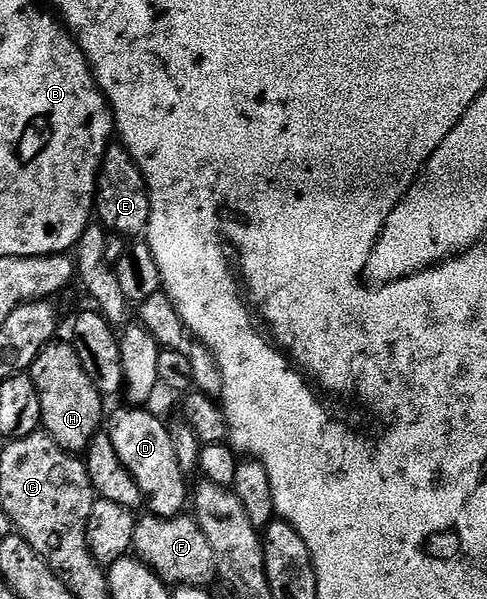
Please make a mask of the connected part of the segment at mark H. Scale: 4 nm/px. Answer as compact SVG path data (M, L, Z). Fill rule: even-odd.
M70 341L51 342L39 353L37 360L33 360L29 376L41 400L42 429L67 453L82 455L101 433L105 422L105 398L99 393L93 380L89 380L89 372L85 372L81 356L77 356L74 345Z

